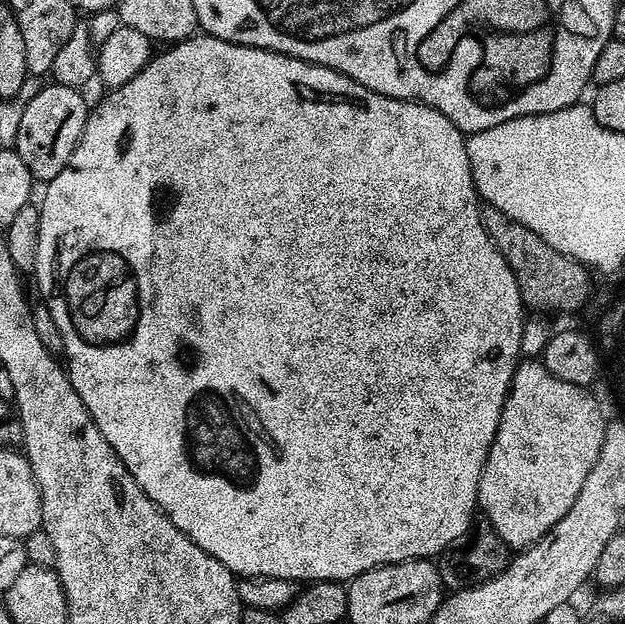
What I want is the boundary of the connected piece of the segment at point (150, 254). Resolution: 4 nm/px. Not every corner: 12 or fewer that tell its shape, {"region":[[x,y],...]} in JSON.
{"region":[[210,36],[33,277],[236,576],[473,525],[521,358],[464,131]]}

